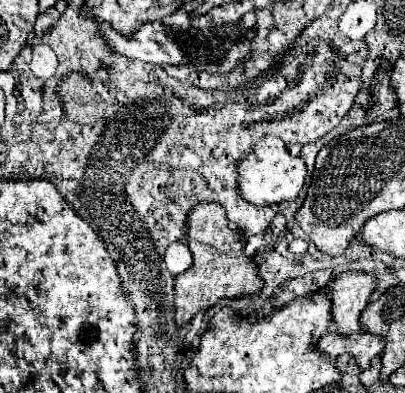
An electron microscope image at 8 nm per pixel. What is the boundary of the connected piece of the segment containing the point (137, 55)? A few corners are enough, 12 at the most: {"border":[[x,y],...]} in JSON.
{"border":[[147,22],[124,35],[106,23],[98,35],[122,57],[180,65],[182,45]]}

